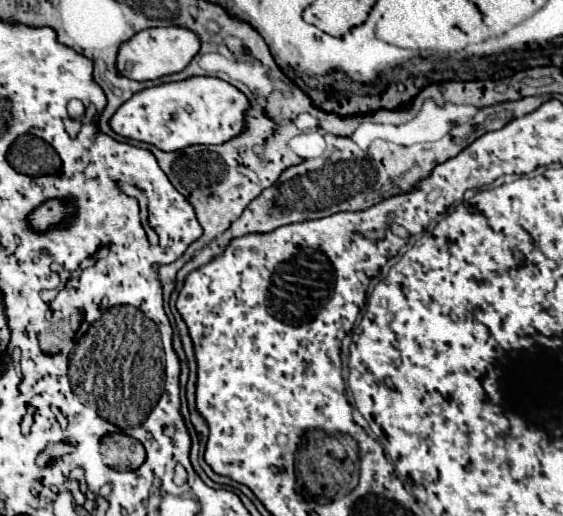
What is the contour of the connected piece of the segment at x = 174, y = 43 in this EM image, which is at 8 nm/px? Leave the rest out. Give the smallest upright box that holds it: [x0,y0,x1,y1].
[117,26,199,82]

